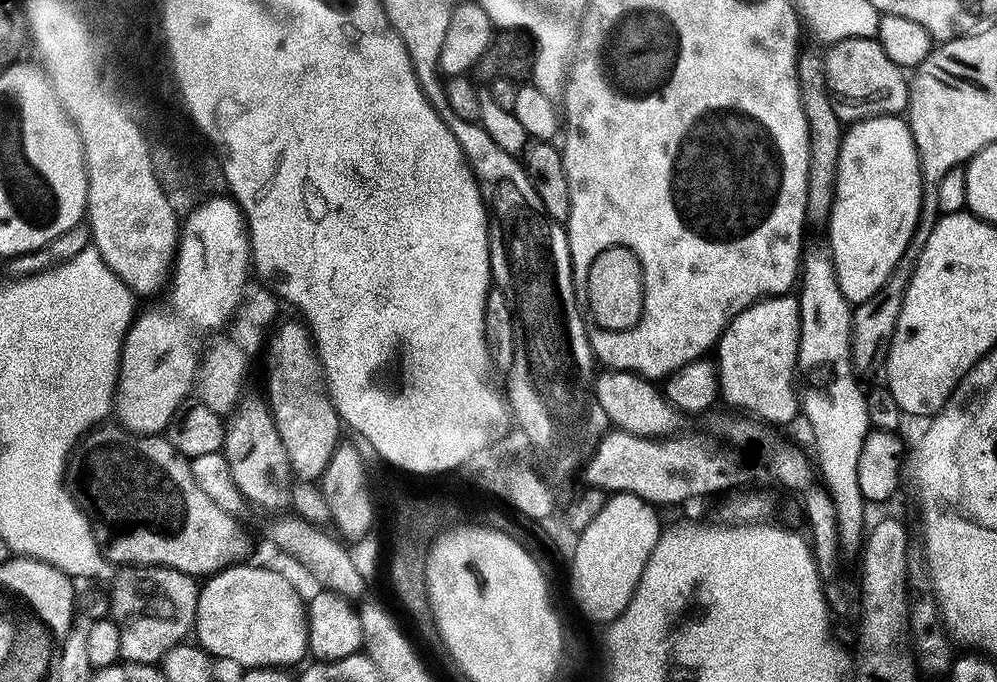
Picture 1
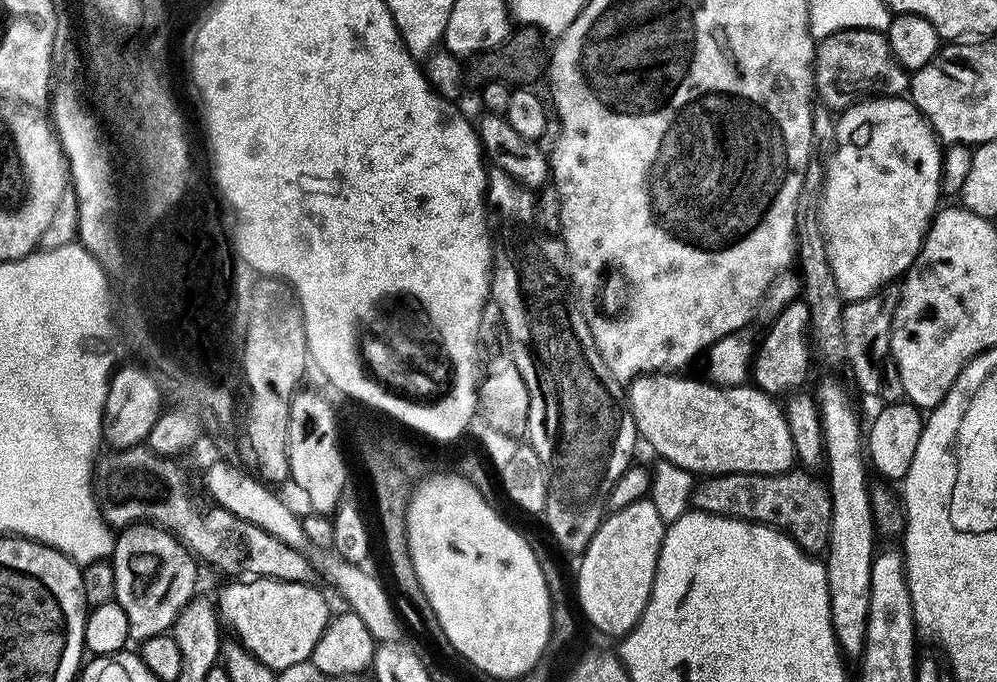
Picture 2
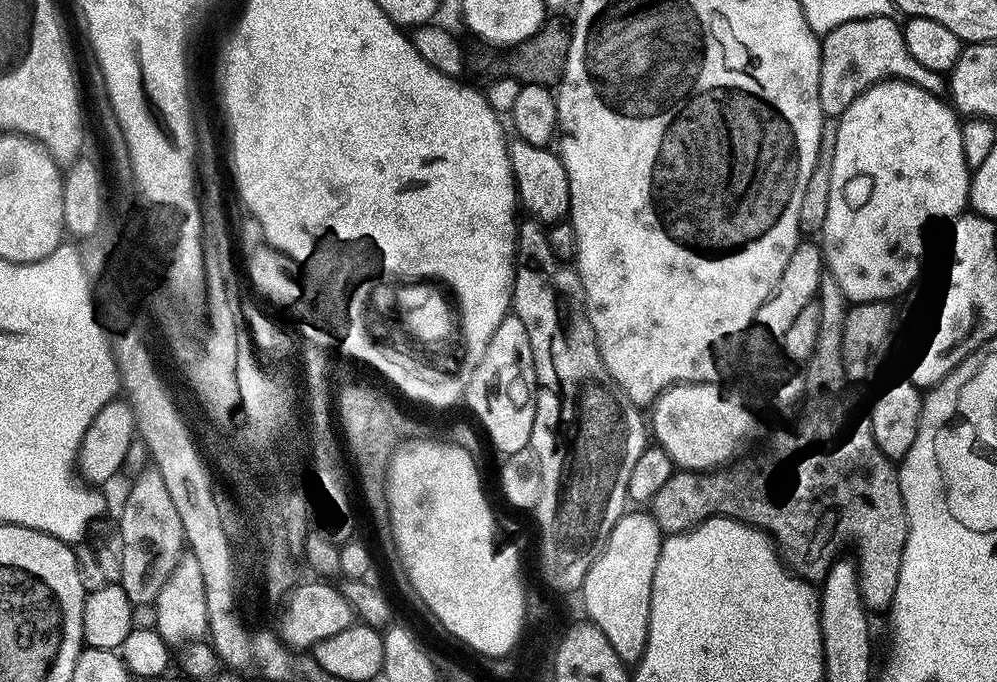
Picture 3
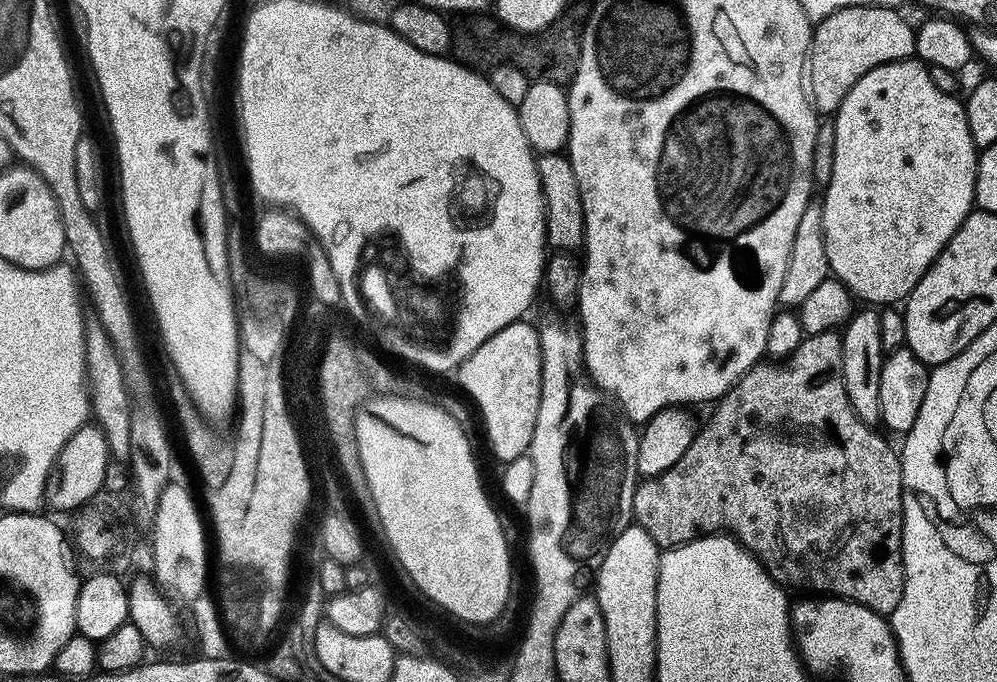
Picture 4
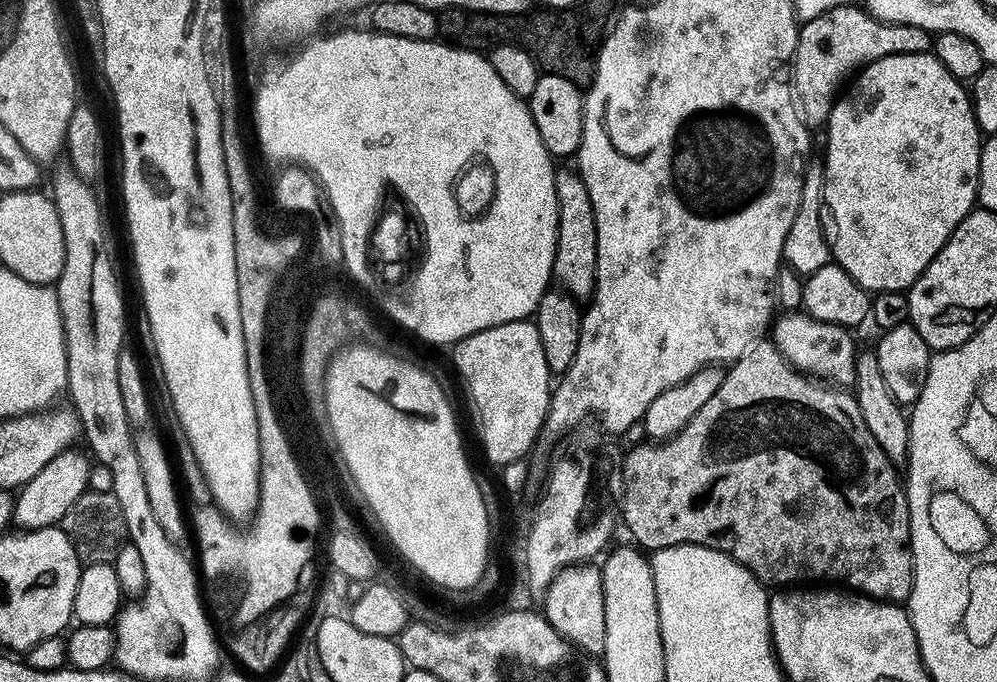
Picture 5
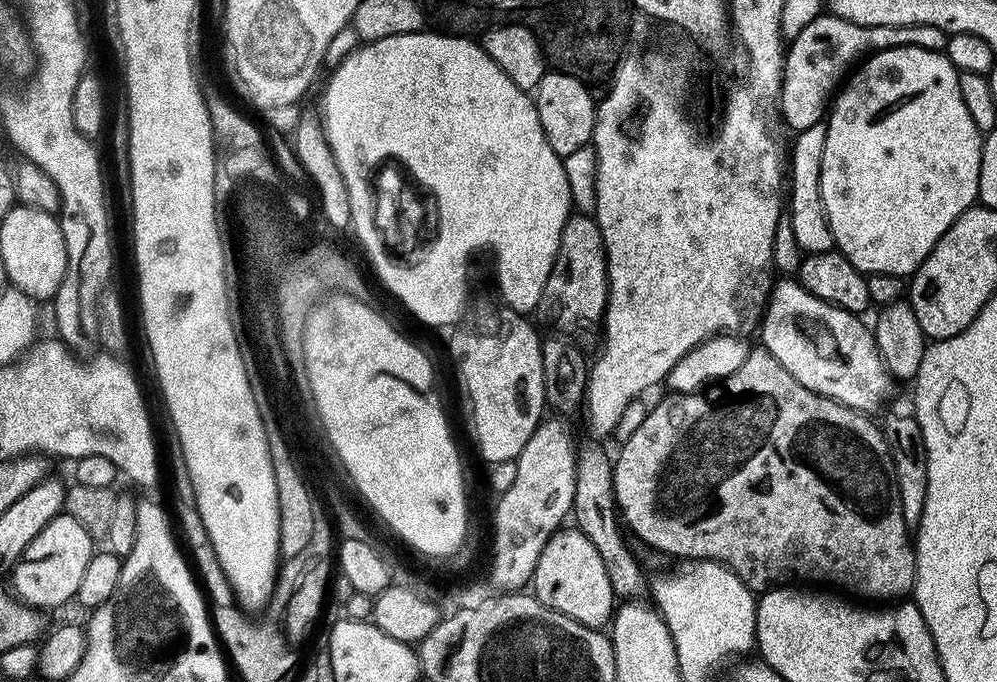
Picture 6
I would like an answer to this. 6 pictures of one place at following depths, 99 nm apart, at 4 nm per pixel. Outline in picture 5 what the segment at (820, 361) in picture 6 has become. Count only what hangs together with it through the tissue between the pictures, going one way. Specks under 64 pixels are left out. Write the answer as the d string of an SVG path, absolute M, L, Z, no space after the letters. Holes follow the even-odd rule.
M788 312L784 317L777 317L770 328L770 338L781 354L788 360L792 367L801 372L818 377L833 386L852 386L856 382L856 357L858 347L852 341L853 333L847 328L816 320L805 312Z

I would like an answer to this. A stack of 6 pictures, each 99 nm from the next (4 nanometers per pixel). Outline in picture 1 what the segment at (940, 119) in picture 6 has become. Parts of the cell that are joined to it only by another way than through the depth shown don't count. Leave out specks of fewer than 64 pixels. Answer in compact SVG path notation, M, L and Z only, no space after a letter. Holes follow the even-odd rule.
M869 108L852 115L856 116L843 121L840 141L836 143L836 156L832 160L834 190L827 239L832 243L831 258L844 296L849 301L859 302L886 290L911 253L908 251L917 247L922 228L920 232L920 204L916 201L916 188L926 184L926 173L920 139L900 108Z

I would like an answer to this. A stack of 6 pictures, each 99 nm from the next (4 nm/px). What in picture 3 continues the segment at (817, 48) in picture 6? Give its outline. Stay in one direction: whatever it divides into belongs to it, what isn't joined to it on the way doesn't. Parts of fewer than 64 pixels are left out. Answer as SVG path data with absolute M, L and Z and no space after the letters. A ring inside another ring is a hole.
M860 14L850 22L823 33L820 40L820 108L825 117L838 118L867 88L885 80L909 80L928 92L939 93L946 80L941 73L932 72L910 54L899 23L880 14Z

